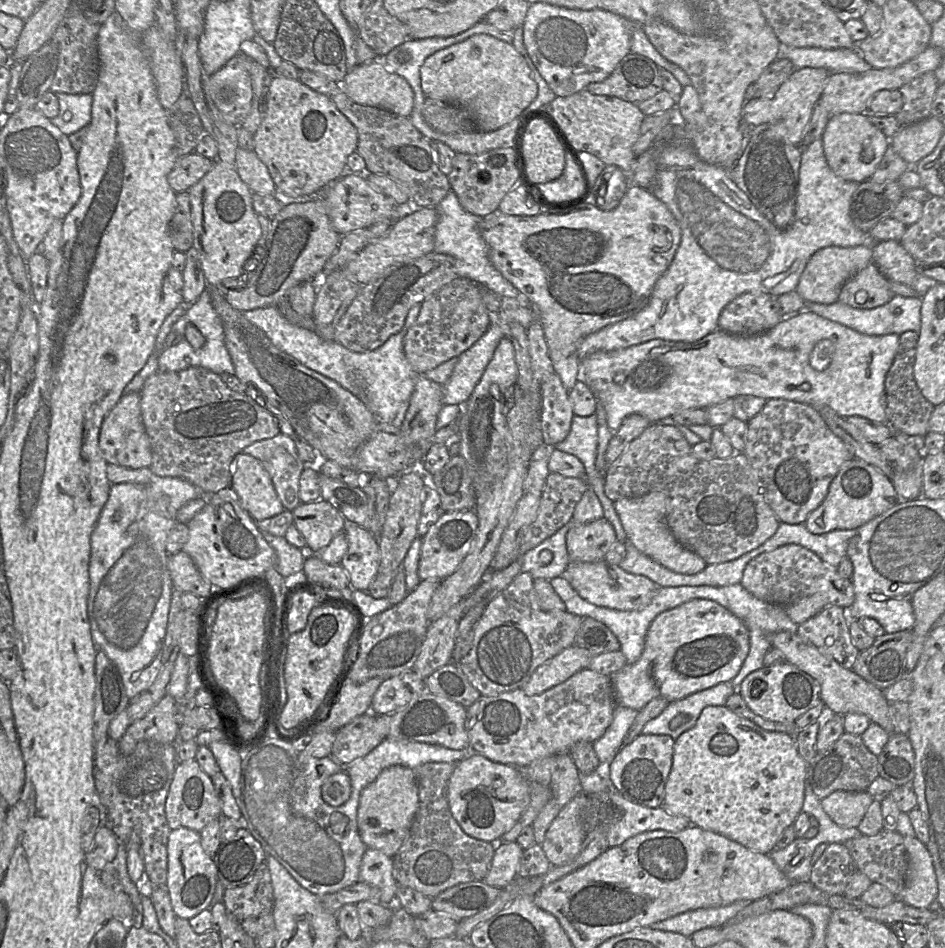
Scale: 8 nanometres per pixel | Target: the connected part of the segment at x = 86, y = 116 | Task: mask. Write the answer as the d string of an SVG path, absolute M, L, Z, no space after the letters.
M55 93L59 101L59 113L50 119L65 135L70 135L83 127L91 120L92 95Z

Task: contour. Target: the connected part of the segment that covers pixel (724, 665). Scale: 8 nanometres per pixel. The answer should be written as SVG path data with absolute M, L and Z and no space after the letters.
M693 599L667 610L658 615L651 623L640 658L633 664L626 664L612 675L617 705L639 712L657 697L665 698L670 703L717 684L731 682L746 659L749 646L749 635L745 624L714 601Z

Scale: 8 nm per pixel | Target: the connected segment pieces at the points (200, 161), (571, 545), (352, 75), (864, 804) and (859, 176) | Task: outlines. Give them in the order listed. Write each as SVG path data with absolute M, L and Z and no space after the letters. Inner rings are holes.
M199 154L181 156L168 175L168 183L175 193L187 191L214 166L215 160Z
M604 517L584 524L573 524L566 537L570 561L585 563L605 560L607 552L616 541L617 538L614 528Z
M381 60L349 69L341 86L351 100L361 105L377 107L405 117L409 117L414 108L414 93L409 83L403 77L389 72Z
M836 791L821 800L830 819L842 828L857 828L875 797L867 791Z
M868 112L863 114L842 113L831 116L821 140L825 158L835 175L857 183L871 178L890 146L890 139L870 122Z

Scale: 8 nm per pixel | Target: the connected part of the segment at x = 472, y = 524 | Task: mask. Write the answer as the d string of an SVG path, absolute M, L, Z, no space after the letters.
M475 510L445 512L423 537L418 576L423 580L442 581L462 563L472 548L479 526Z

